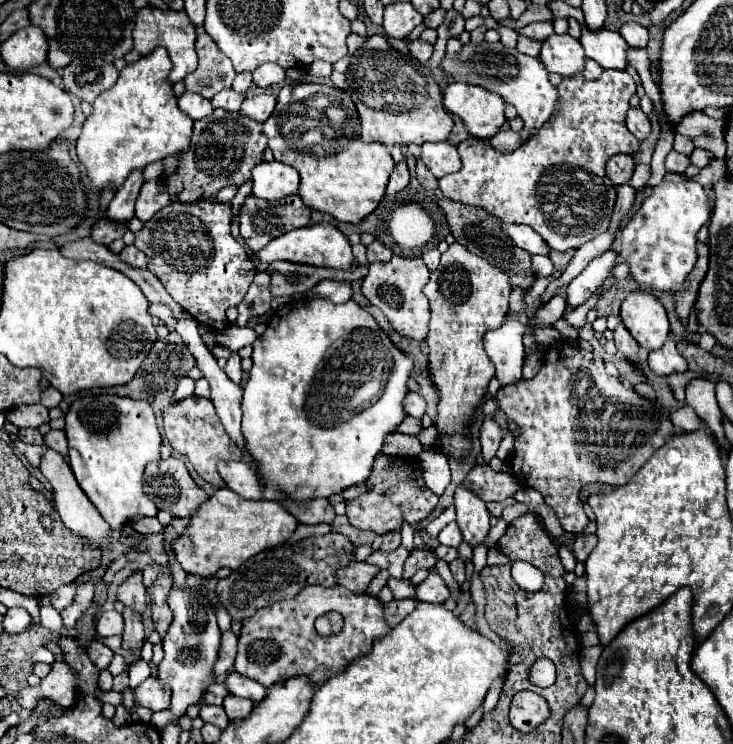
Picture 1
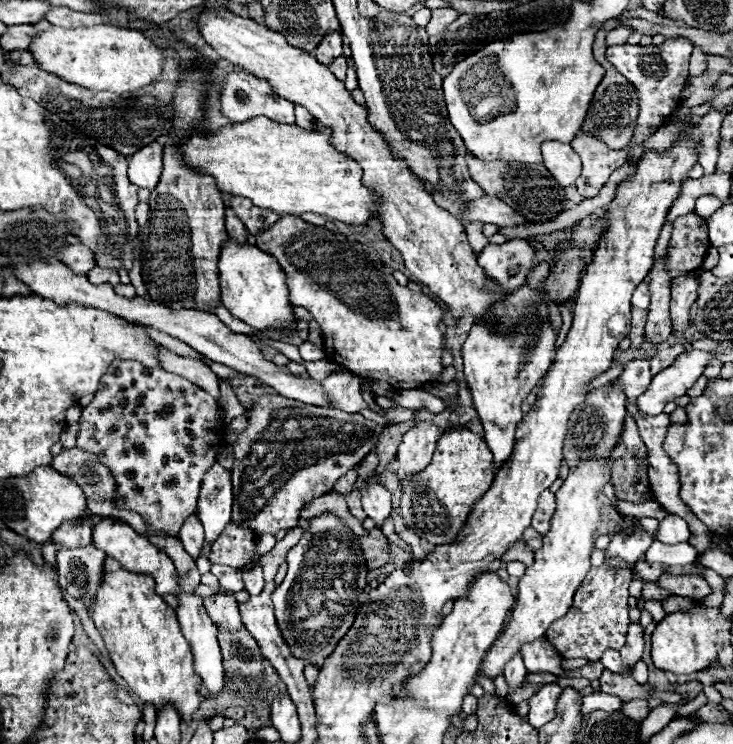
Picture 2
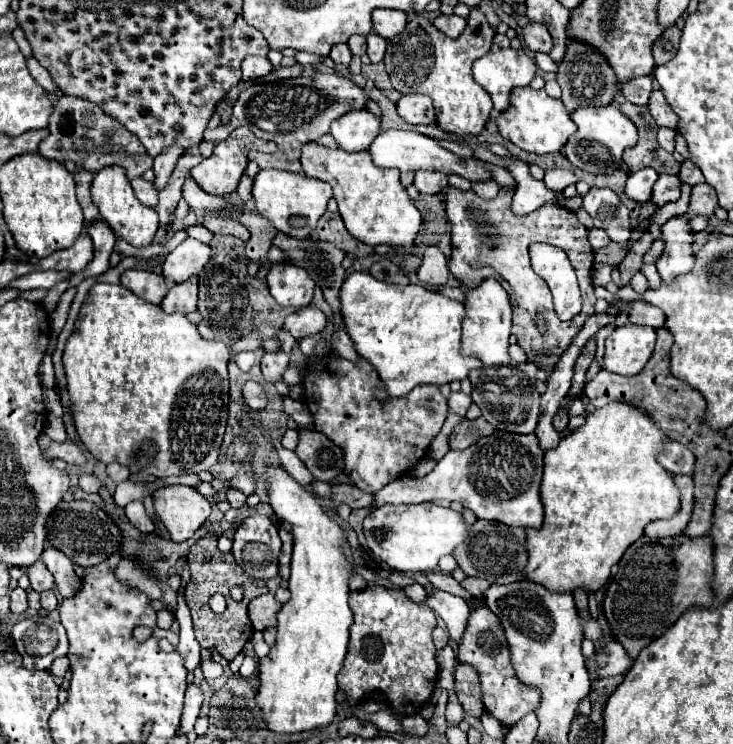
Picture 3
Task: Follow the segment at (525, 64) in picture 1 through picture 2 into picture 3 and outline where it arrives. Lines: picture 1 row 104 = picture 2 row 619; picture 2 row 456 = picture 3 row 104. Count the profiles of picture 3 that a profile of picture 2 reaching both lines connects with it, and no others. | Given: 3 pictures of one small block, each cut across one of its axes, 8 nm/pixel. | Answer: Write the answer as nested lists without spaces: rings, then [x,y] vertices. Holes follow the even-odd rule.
[[[614,104],[608,106],[584,106],[574,110],[570,118],[576,122],[578,130],[564,144],[564,154],[572,166],[592,172],[592,174],[612,174],[622,164],[622,152],[638,142],[636,126],[626,118]]]

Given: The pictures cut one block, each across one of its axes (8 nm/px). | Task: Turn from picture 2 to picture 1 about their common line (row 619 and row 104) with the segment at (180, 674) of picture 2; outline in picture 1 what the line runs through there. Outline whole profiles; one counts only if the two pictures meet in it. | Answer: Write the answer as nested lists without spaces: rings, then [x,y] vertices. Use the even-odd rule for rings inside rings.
[[[158,48],[156,52],[126,64],[118,82],[94,100],[92,114],[86,118],[82,134],[76,140],[76,152],[92,188],[98,192],[104,188],[118,192],[130,172],[144,170],[156,160],[188,150],[192,118],[182,114],[176,104],[172,86],[166,80],[170,68],[172,62],[166,50]]]

